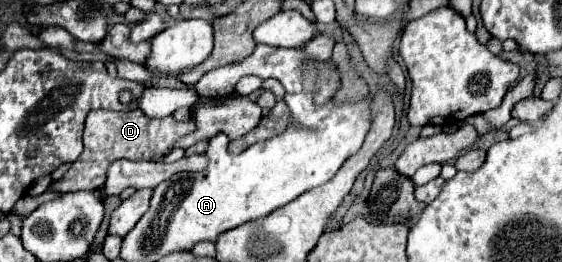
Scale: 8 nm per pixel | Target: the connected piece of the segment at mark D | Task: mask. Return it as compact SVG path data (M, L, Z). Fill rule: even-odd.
M96 109L86 117L86 129L84 129L84 151L80 157L72 163L70 171L60 179L50 183L50 191L56 193L74 193L82 189L96 191L104 185L106 179L106 167L114 159L144 159L150 161L154 155L162 153L164 157L172 151L174 143L194 131L194 119L188 121L176 121L174 117L164 119L148 119L140 109L134 111L108 111L108 109Z

